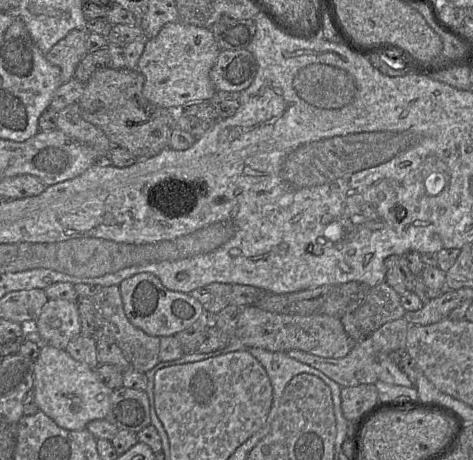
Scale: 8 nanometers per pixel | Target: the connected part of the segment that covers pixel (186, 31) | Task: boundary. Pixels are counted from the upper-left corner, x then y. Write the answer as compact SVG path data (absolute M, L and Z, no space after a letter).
M180 20L166 23L156 37L146 39L143 53L137 64L137 70L144 76L143 95L145 99L154 105L172 111L178 111L193 102L209 101L217 91L209 74L219 53L220 49L210 28L185 24Z

